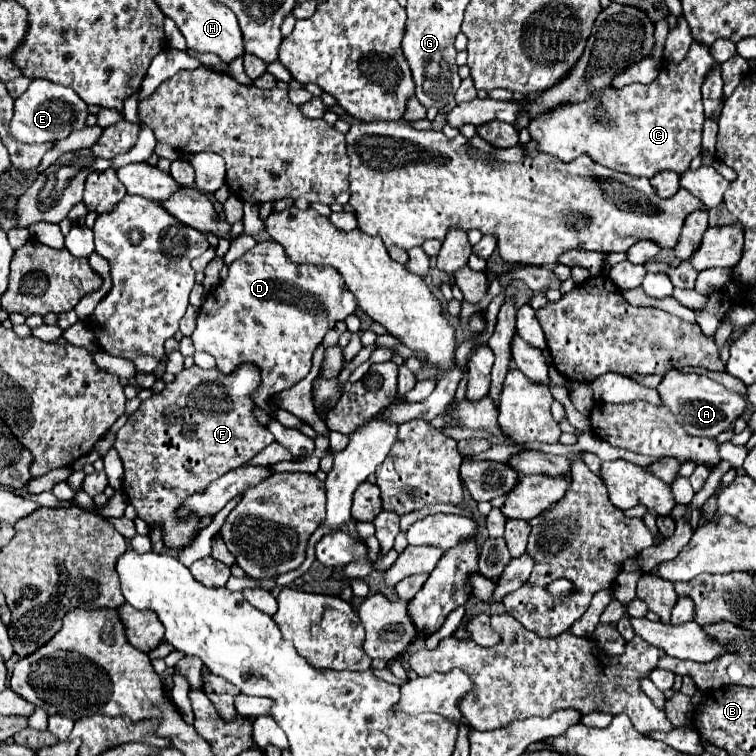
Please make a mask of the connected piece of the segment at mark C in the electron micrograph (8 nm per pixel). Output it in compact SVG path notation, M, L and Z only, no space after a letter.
M694 42L682 62L662 66L656 82L608 88L590 94L580 104L562 104L532 120L528 128L530 136L542 152L564 162L588 154L598 164L630 176L654 178L654 174L664 170L682 174L688 170L692 158L702 152L704 110L700 86L712 64L714 58L708 46Z

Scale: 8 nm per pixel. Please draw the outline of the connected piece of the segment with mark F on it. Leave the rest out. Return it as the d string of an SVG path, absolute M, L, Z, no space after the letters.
M238 366L234 374L222 374L218 368L186 368L160 394L144 400L118 430L114 450L124 464L122 492L136 508L138 518L150 526L154 522L162 526L162 538L168 550L190 546L200 526L200 518L178 518L178 506L190 494L206 490L222 474L248 464L260 450L274 442L270 430L254 416L256 404L250 394L254 394L260 380L256 366Z

